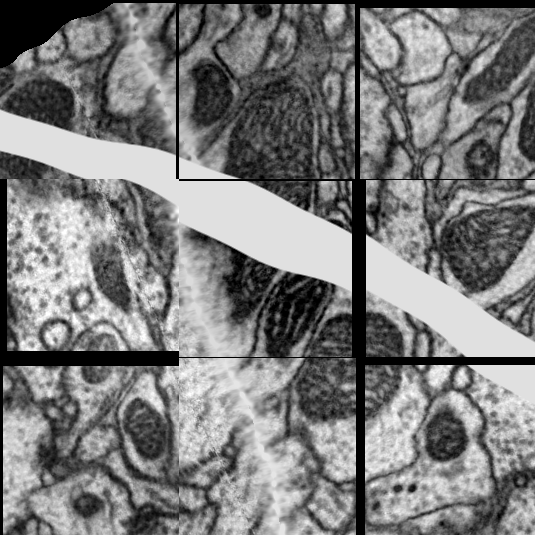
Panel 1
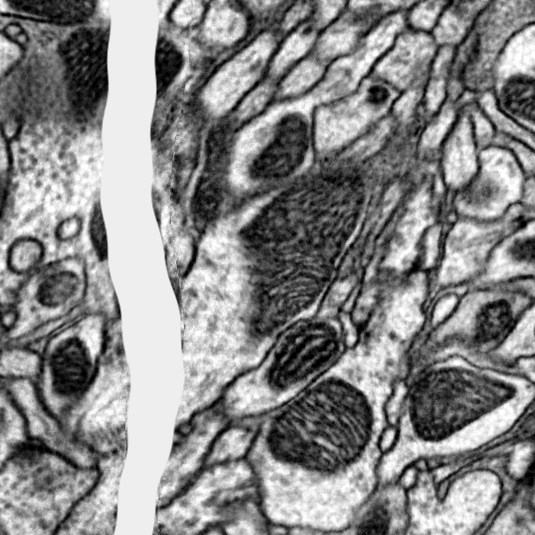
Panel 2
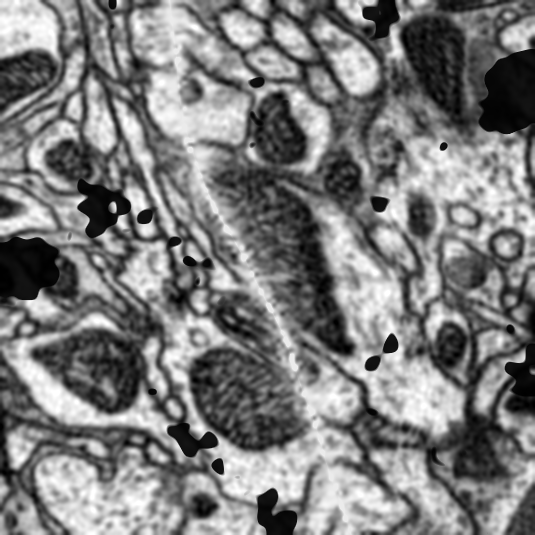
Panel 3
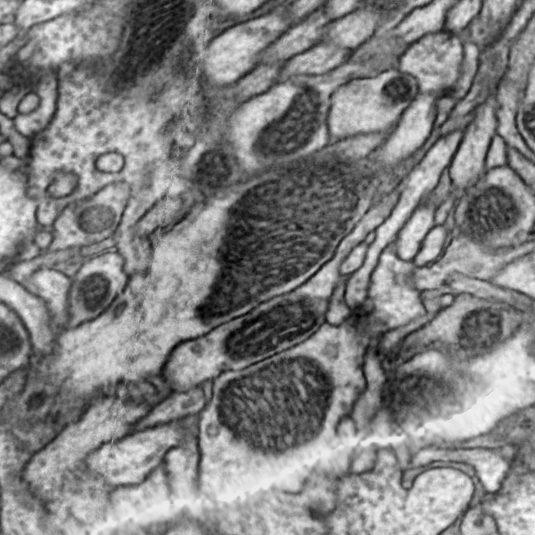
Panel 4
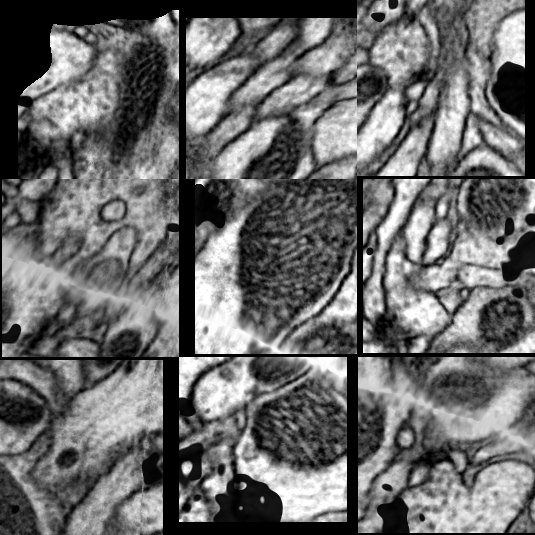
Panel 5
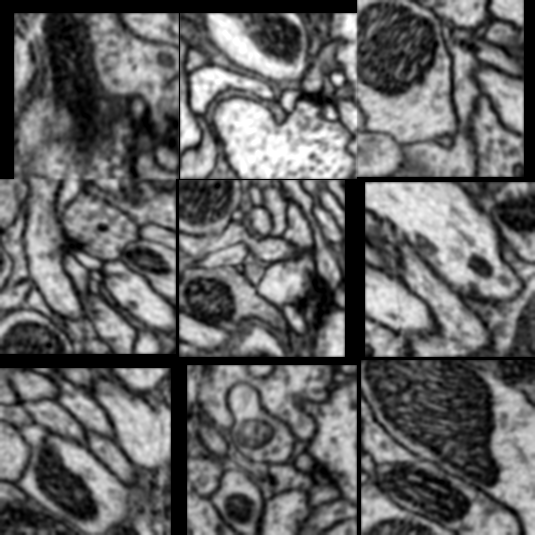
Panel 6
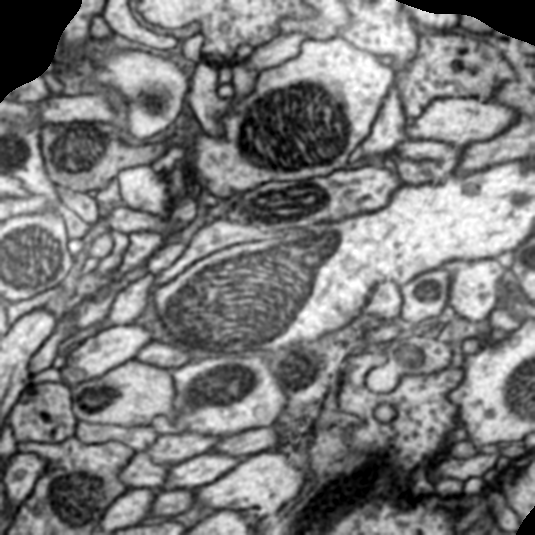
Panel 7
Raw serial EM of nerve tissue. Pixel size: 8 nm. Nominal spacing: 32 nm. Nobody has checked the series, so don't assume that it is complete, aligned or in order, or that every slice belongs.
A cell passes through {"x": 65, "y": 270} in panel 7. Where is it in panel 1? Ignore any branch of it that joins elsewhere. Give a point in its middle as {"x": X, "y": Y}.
{"x": 426, "y": 46}

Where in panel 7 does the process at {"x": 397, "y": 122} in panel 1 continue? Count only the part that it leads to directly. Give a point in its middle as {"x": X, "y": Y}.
{"x": 102, "y": 245}

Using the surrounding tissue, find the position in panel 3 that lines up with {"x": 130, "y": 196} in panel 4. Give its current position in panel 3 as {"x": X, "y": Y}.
{"x": 434, "y": 241}

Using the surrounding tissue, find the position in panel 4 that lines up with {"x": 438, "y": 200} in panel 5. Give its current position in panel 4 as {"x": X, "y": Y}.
{"x": 438, "y": 209}

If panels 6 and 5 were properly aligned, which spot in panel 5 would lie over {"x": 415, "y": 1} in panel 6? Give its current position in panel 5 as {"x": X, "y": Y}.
{"x": 283, "y": 384}

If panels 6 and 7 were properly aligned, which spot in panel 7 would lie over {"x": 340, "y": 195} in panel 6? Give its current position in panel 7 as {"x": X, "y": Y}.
{"x": 170, "y": 288}

